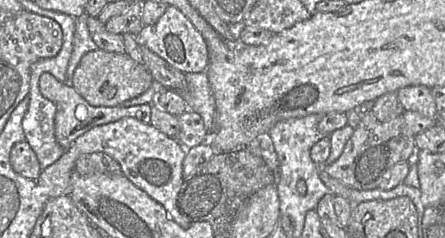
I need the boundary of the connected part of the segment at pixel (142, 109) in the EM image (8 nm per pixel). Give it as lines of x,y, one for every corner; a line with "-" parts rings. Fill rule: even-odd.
48,72
40,76
39,90
43,97
52,101
56,106
54,118
55,137
58,144
65,150
67,150
78,137
96,126
108,124
125,117
134,117
144,123
150,122
151,104
141,104
128,108
122,106
91,106
73,87
58,81

